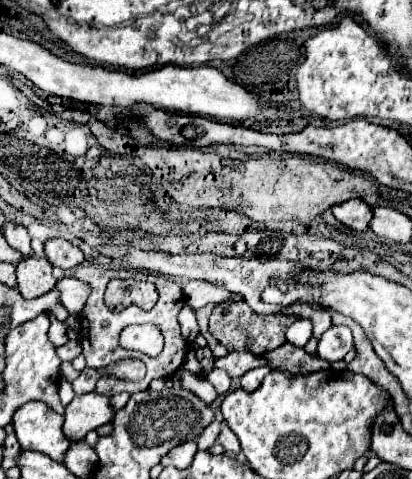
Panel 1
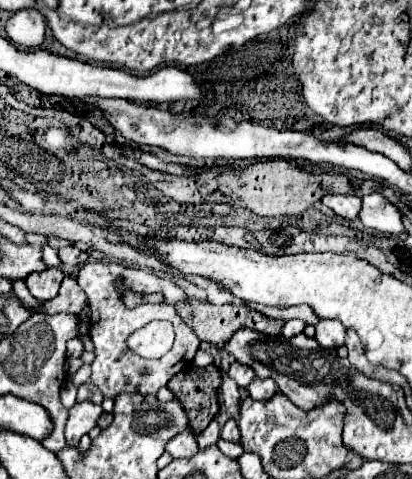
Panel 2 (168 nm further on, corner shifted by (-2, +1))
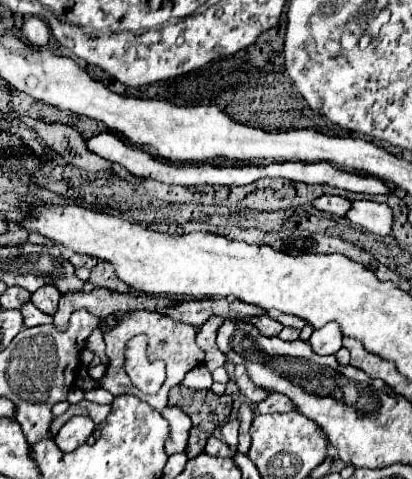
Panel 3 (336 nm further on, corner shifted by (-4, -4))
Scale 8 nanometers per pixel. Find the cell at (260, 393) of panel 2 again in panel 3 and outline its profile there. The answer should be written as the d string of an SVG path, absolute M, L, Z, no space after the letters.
M270 392L264 402L258 404L260 414L274 414L274 412L290 412L294 410L294 404L284 396L284 394L274 394Z

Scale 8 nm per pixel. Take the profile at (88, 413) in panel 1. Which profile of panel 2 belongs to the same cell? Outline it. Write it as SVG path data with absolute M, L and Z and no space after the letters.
M90 401L84 403L76 403L70 413L68 413L68 421L66 421L66 445L70 447L78 447L78 441L82 439L82 435L86 435L92 427L96 427L98 417L102 415L102 407L94 405Z

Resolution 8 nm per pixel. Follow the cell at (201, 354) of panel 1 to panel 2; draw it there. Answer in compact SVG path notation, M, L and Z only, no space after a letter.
M214 365L210 367L188 367L180 373L180 387L170 387L174 397L182 403L188 419L190 429L194 435L202 433L208 423L218 413L218 389L222 371Z

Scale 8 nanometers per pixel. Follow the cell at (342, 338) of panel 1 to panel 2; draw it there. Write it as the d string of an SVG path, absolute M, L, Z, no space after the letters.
M318 321L314 337L324 349L336 349L338 345L344 345L346 327L340 321Z

